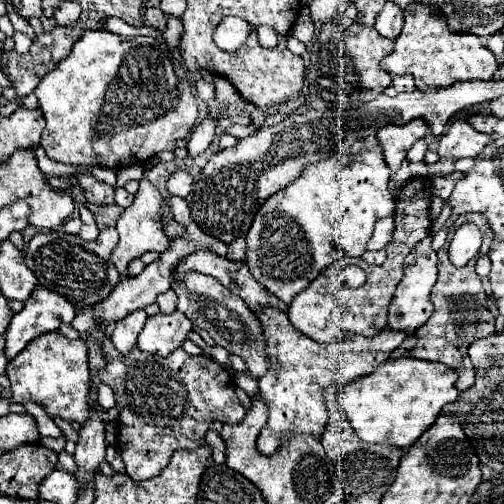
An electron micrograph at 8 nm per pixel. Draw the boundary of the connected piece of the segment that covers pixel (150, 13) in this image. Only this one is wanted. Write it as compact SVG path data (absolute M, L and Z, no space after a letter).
M149 7L145 11L145 21L147 21L147 25L151 25L157 31L165 31L165 27L167 27L167 17L165 17L165 13L161 9Z

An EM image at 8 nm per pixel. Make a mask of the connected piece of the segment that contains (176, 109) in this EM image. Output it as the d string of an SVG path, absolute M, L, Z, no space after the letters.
M87 31L79 41L75 41L69 57L59 61L59 65L39 81L39 85L35 87L35 95L39 99L39 109L45 115L45 123L47 123L39 145L45 149L49 159L69 163L69 165L103 165L109 169L141 165L161 151L175 151L175 141L185 139L197 121L197 99L193 95L193 85L187 77L185 63L171 49L167 49L167 47L161 49L161 43L153 37L121 37L111 31Z

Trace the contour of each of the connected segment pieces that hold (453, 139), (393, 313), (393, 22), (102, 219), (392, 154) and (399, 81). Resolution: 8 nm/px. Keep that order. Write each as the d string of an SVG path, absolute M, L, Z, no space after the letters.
M455 119L449 129L439 139L439 161L435 165L429 165L429 173L447 175L453 171L453 163L461 157L477 157L479 151L491 143L493 139L489 135L483 135L475 131L467 121Z
M431 237L423 239L419 243L419 247L415 247L407 259L405 259L405 275L401 279L401 283L397 285L397 291L395 291L395 297L389 305L389 323L387 323L387 329L393 329L393 331L403 331L407 335L415 333L415 329L419 329L433 313L433 303L429 299L431 295L431 289L437 281L437 253L431 249Z
M387 1L383 11L377 17L375 29L379 31L379 35L387 39L397 39L401 33L401 27L403 27L403 11L395 3Z
M87 203L87 209L95 215L99 229L115 227L115 223L123 211L119 205L93 205L93 203Z
M413 119L407 125L389 125L377 131L377 141L383 147L385 161L393 173L401 167L411 145L417 139L425 137L427 133L429 133L429 125L423 119Z
M401 75L401 77L393 77L393 83L385 89L385 93L395 97L403 91L413 91L413 89L415 89L415 81L411 79L411 75Z

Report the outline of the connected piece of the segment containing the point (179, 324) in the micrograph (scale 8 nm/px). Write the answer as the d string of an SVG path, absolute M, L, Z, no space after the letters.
M179 309L173 313L159 313L149 317L143 331L139 333L137 347L161 357L167 357L171 351L179 349L187 339L193 323Z

